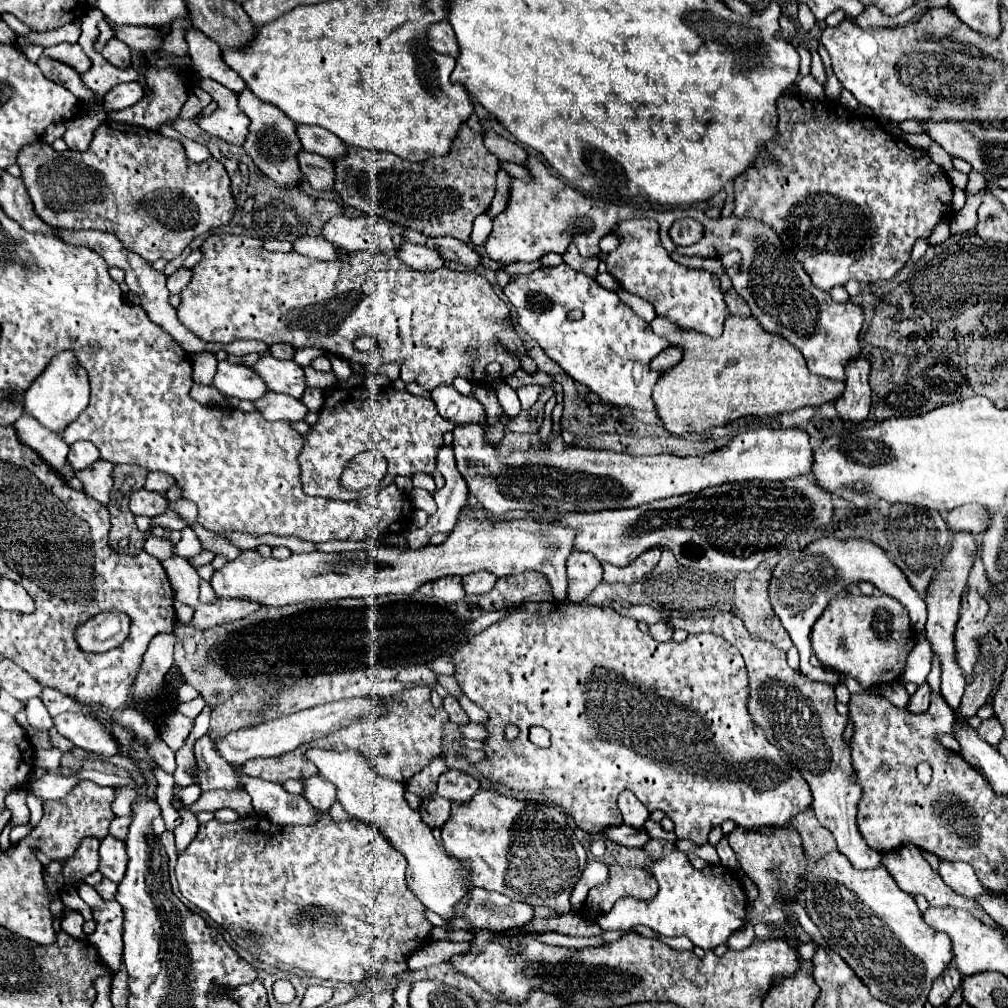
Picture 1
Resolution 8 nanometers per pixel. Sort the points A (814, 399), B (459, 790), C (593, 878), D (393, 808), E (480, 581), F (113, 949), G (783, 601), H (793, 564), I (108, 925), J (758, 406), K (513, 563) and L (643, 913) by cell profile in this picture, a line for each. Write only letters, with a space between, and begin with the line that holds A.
A J
B
C
D
E
F I
G H
K
L

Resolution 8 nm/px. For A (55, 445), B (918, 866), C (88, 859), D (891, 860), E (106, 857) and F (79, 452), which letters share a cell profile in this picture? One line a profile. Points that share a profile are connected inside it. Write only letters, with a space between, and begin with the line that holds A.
A
B D
C
E
F

